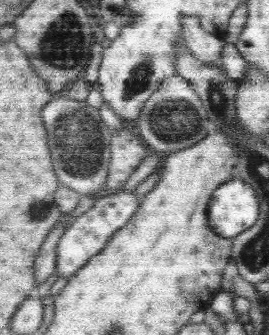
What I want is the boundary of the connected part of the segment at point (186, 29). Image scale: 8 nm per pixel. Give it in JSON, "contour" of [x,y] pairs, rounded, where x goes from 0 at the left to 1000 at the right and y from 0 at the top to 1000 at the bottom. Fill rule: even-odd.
{"contour":[[[729,51],[677,57],[677,134],[714,152],[714,164],[762,188],[814,191],[818,149],[840,122],[766,96],[743,81]]]}

